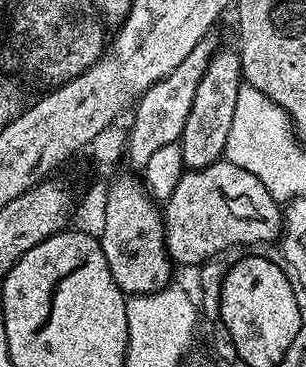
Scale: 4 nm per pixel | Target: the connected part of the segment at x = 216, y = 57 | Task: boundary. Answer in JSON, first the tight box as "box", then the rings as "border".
{"box":[179,51,242,169],"border":[[[240,51],[214,52],[203,78],[199,78],[179,141],[186,169],[206,168],[224,157],[227,134],[231,134],[231,118],[235,118],[235,98],[239,98],[242,83]]]}

